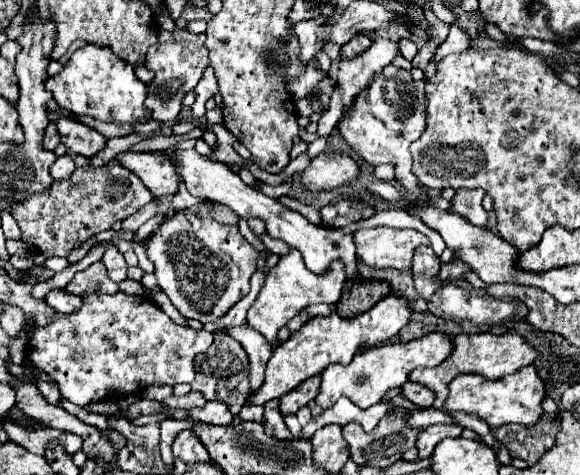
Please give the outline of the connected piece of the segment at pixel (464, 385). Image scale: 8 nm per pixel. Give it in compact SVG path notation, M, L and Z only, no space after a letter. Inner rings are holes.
M535 365L523 367L501 379L503 381L491 381L491 379L485 379L479 375L457 375L449 383L449 397L445 401L445 409L449 413L463 411L463 413L475 415L475 417L483 419L491 429L497 429L507 423L533 425L539 419L539 415L543 413L541 399L546 396L545 382L538 375Z

